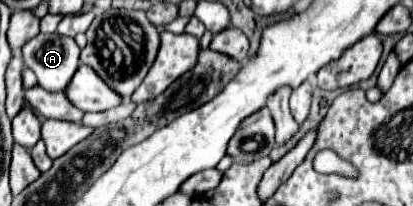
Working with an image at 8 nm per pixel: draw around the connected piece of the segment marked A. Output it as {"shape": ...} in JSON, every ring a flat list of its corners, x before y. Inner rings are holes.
{"shape":[[39,33,23,45,25,65,37,75,39,87,51,93,65,93,75,71,81,65,79,45,59,33]]}

